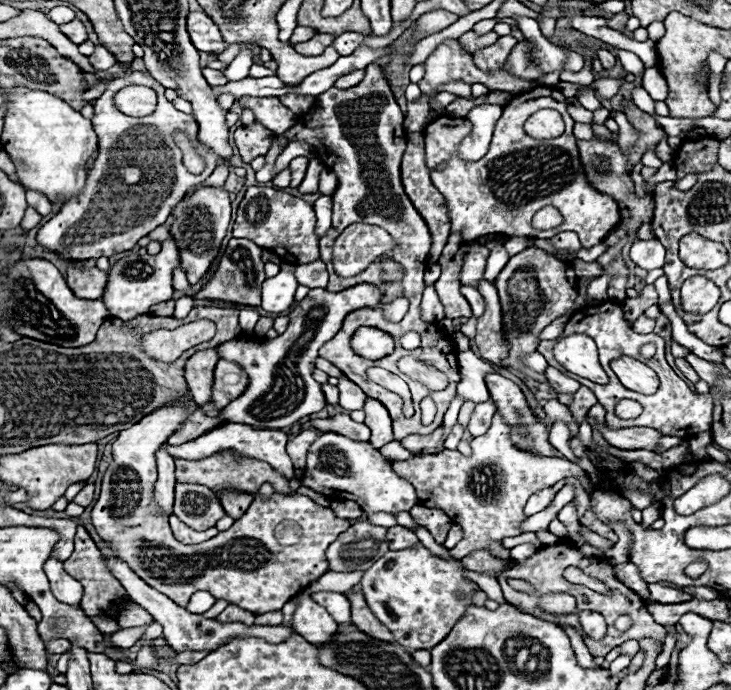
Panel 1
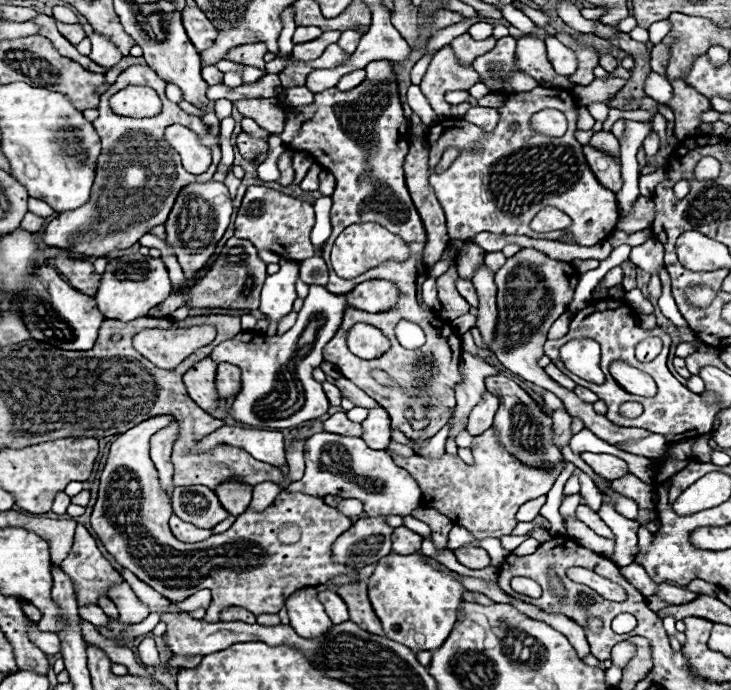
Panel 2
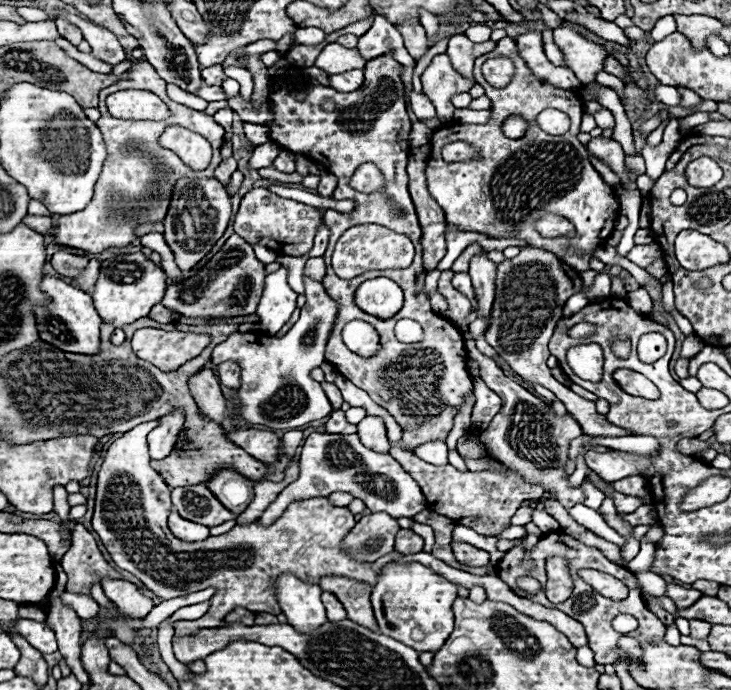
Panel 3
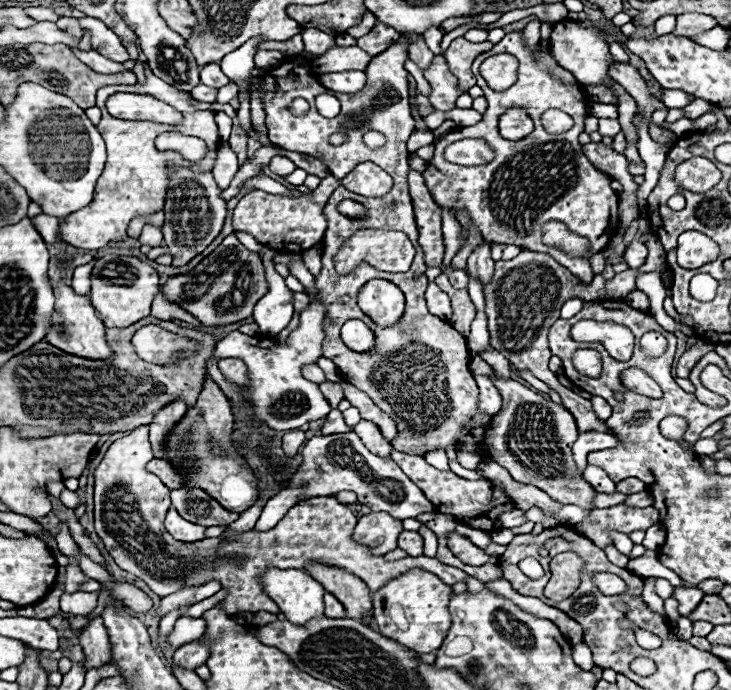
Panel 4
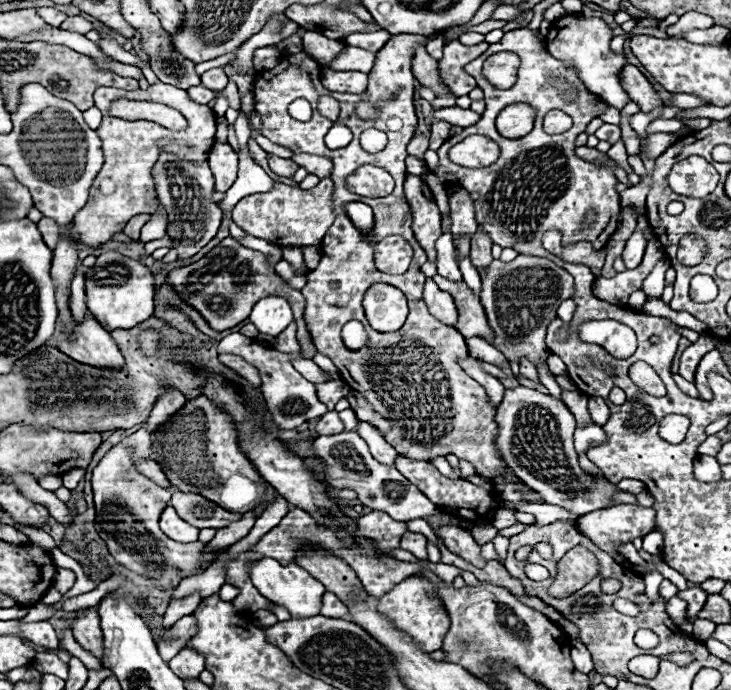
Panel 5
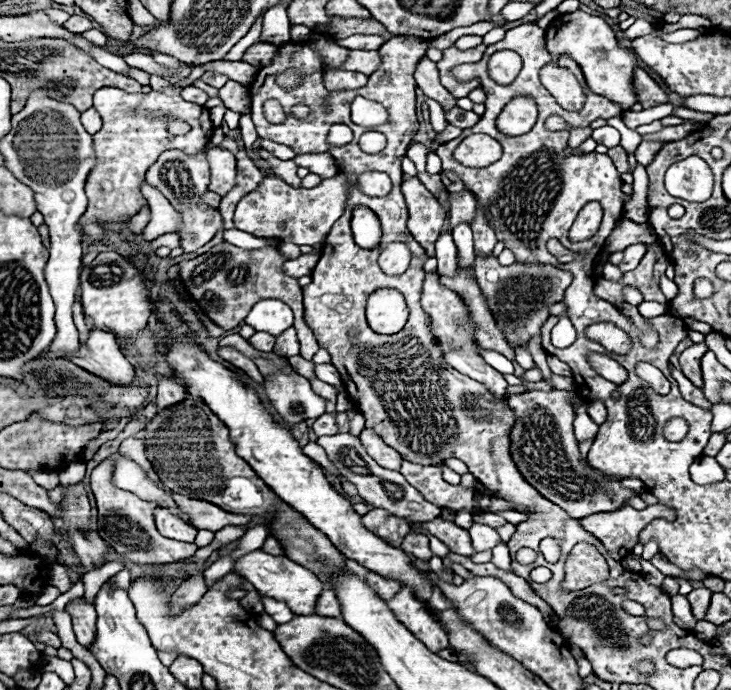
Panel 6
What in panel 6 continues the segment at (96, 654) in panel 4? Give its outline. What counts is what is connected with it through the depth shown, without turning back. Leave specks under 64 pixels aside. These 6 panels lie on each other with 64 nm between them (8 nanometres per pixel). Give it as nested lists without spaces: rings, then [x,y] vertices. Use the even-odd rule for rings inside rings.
[[[74,598],[68,602],[68,606],[64,610],[72,616],[76,640],[82,646],[90,646],[94,642],[94,634],[96,634],[96,610],[94,610],[94,606],[84,604],[82,598]]]

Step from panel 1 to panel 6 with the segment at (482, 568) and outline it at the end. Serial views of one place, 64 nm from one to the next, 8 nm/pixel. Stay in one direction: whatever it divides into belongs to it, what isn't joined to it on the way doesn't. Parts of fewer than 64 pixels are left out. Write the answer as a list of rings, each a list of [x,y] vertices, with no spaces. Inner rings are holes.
[[[434,518],[434,520],[428,520],[428,522],[412,522],[412,524],[424,528],[426,532],[430,532],[438,540],[442,540],[456,554],[462,554],[462,556],[468,556],[468,558],[474,554],[474,548],[472,548],[468,530],[456,526],[454,520]]]

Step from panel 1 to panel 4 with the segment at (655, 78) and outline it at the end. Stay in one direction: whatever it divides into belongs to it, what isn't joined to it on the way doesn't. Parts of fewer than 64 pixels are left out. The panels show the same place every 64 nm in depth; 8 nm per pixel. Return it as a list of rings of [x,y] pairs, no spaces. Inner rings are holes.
[[[662,90],[662,92],[664,92],[662,102],[664,102],[668,108],[686,108],[686,106],[690,104],[686,92],[680,92],[680,90]]]

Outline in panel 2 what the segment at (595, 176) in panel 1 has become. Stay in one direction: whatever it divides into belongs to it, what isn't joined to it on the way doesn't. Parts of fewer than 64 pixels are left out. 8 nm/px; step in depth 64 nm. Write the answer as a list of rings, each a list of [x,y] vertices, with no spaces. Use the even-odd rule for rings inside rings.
[[[590,144],[584,146],[584,154],[586,154],[586,162],[590,164],[590,168],[592,168],[592,172],[596,174],[598,182],[600,182],[602,186],[606,186],[608,190],[618,192],[618,190],[622,188],[620,164],[618,164],[612,156],[594,150]]]

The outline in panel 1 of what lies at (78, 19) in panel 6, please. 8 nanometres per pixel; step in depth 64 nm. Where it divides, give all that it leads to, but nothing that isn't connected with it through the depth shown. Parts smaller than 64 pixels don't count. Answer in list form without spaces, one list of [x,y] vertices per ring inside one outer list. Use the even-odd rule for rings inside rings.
[[[74,18],[74,20],[68,22],[68,24],[60,24],[60,32],[64,32],[74,44],[82,44],[82,42],[88,38],[86,28],[84,28],[84,24],[82,24],[78,18]]]

